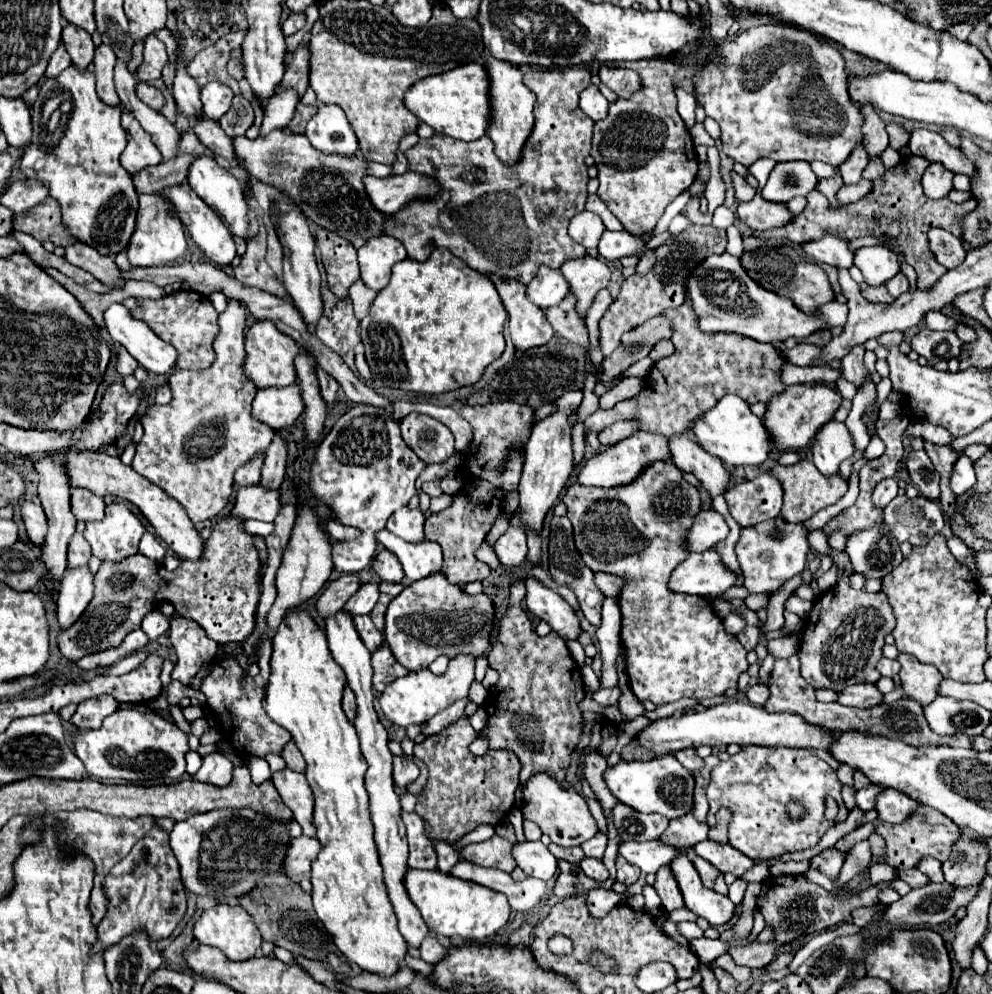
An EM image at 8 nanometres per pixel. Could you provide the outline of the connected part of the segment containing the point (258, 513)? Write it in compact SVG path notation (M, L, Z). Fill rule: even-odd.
M258 484L258 486L248 486L248 488L238 490L232 516L272 522L276 518L278 510L280 510L278 490L270 492Z

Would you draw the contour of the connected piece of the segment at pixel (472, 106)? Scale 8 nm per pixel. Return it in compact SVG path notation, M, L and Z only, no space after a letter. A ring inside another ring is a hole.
M466 64L444 74L428 76L418 80L404 96L404 104L412 110L422 122L430 124L436 132L458 140L478 140L486 134L492 118L490 104L490 78L482 64Z

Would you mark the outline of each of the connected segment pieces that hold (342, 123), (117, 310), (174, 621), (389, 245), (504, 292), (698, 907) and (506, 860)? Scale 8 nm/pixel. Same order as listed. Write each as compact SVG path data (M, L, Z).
M322 104L306 126L306 138L326 154L352 156L358 152L358 138L340 106Z
M116 302L104 310L104 322L112 340L122 344L148 372L168 374L176 362L176 350L162 342L144 320L132 318L130 310Z
M182 616L170 618L170 642L178 654L172 678L182 684L190 684L202 664L218 652L218 644L210 640L194 620Z
M378 236L358 248L358 264L362 282L374 292L382 290L390 280L390 268L404 260L406 248L392 236Z
M500 276L490 278L508 312L508 326L514 346L520 350L528 350L546 344L554 336L554 330L548 324L544 310L526 298L524 294L526 286L514 278L512 280L504 280Z
M686 854L676 856L668 866L678 882L678 888L682 890L684 904L688 910L706 918L712 926L726 924L732 918L734 912L732 900L702 886L700 876L696 874L696 868L692 866L692 860Z
M494 836L486 842L468 844L462 848L460 854L466 862L472 862L474 866L498 868L508 874L516 868L516 860L512 858L512 844L502 836Z

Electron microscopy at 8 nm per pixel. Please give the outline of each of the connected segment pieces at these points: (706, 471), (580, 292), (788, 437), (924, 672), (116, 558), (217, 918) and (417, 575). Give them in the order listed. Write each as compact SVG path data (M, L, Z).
M686 436L670 438L670 454L672 462L682 472L692 472L712 494L712 498L726 492L726 484L730 482L730 472L724 468L724 464L718 458L712 458L712 454L696 446L694 440Z
M584 256L584 258L570 258L560 266L560 272L568 280L570 292L576 296L576 312L586 318L588 308L592 306L598 290L606 288L610 280L610 270L608 266L594 256Z
M794 384L786 386L784 392L776 394L766 406L764 414L764 426L774 438L774 446L780 450L786 448L804 448L810 444L814 434L820 426L830 422L836 414L836 410L842 404L842 396L838 390L826 386L826 384Z
M900 654L898 662L902 664L898 676L902 680L904 698L928 706L928 702L932 702L940 692L940 682L944 680L942 674L932 664L922 664L910 654Z
M108 504L106 506L106 516L100 522L86 522L86 530L84 530L84 538L88 540L88 544L92 546L92 554L96 558L104 560L112 560L112 562L120 562L122 558L134 556L138 552L138 542L142 538L142 534L146 532L144 524L140 522L140 518L124 504Z
M216 904L210 910L206 910L194 924L194 938L200 944L220 948L230 960L254 958L260 954L260 944L262 944L260 930L252 922L252 916L242 906L230 906L230 904Z
M386 528L376 532L376 540L396 554L410 582L426 578L442 568L442 548L438 542L424 538L424 542L416 542L416 546L412 546L412 542L404 542Z

